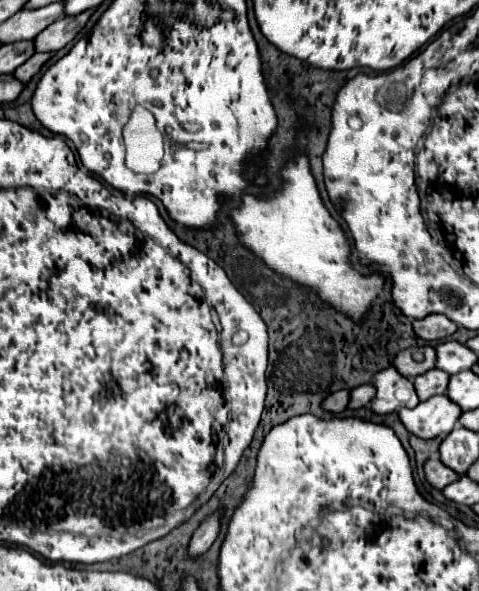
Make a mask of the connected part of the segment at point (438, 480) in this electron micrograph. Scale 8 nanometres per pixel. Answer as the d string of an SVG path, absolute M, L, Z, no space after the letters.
M437 456L429 458L423 468L425 468L427 482L437 490L443 490L447 484L451 484L451 482L455 482L459 478L459 474L453 472L451 468L445 468L445 464L441 464L441 460Z

